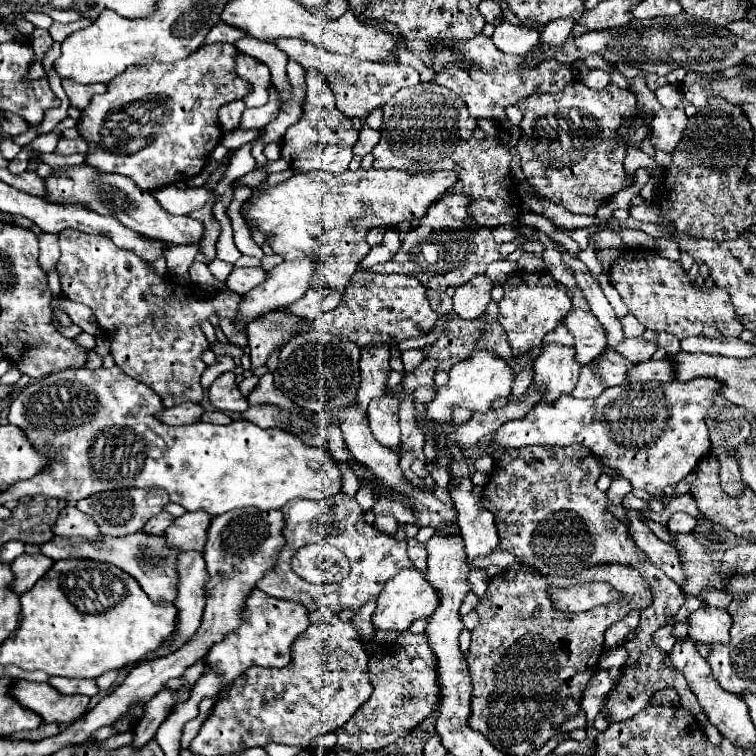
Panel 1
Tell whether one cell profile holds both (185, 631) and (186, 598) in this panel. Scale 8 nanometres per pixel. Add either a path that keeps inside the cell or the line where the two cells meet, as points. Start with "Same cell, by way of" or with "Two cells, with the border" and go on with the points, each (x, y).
Same cell, by way of (190, 615)

